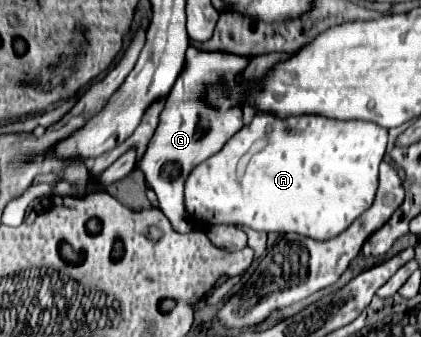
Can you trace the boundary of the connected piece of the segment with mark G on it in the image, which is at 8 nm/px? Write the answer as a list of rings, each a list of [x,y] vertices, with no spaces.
[[[189,47],[185,53],[185,65],[179,73],[171,93],[165,99],[165,107],[159,115],[159,125],[155,135],[151,137],[147,151],[137,161],[137,169],[143,171],[147,183],[157,193],[161,207],[165,207],[165,215],[175,225],[175,231],[187,233],[193,231],[195,225],[185,215],[183,207],[183,183],[191,169],[211,155],[215,155],[229,137],[233,137],[243,127],[243,107],[241,103],[233,103],[231,99],[223,99],[221,107],[209,103],[211,87],[219,85],[219,81],[229,81],[231,77],[243,73],[249,65],[249,57],[239,55],[221,55],[207,53],[195,47]]]

